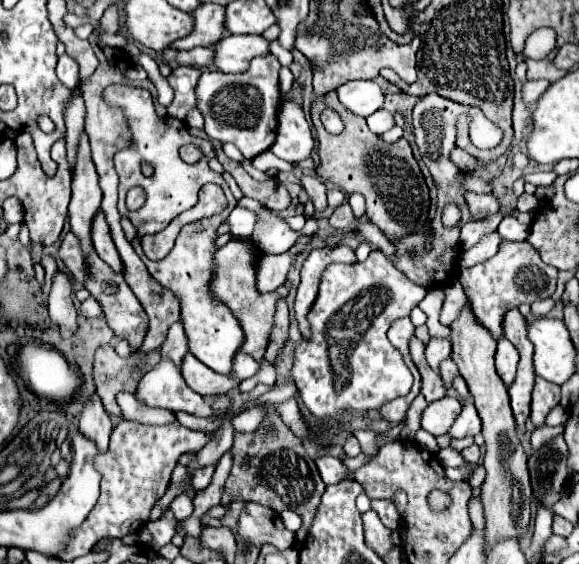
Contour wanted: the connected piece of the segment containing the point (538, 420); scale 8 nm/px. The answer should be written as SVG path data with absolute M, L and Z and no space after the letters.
M535 377L533 401L531 401L531 419L535 427L543 425L547 413L559 403L559 399L561 399L559 385L553 385L541 377Z

